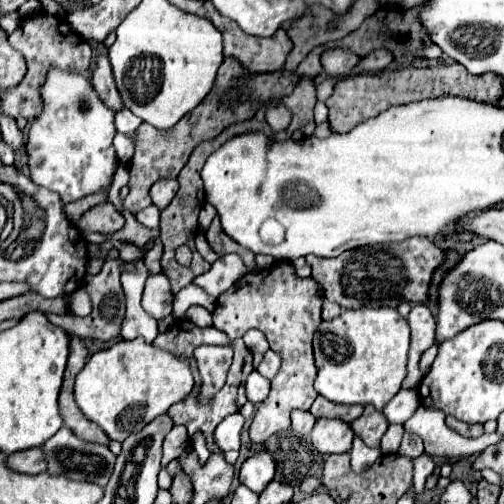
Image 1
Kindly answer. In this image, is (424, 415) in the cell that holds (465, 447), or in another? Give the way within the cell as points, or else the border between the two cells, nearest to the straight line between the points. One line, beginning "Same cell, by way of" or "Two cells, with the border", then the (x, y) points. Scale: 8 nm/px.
Same cell, by way of (444, 435)

